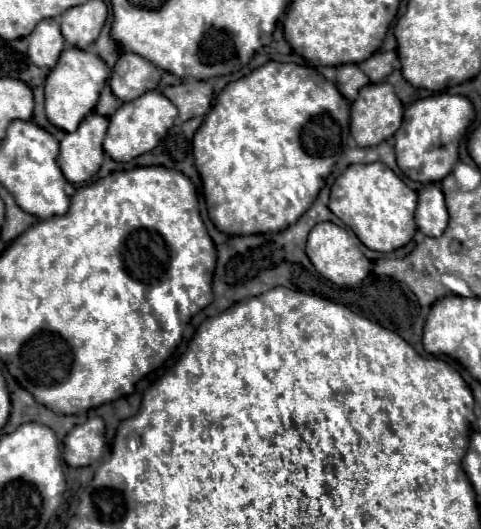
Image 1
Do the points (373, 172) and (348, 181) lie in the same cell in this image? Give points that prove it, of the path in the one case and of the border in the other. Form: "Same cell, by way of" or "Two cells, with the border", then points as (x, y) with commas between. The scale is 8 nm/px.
Same cell, by way of (360, 177)

